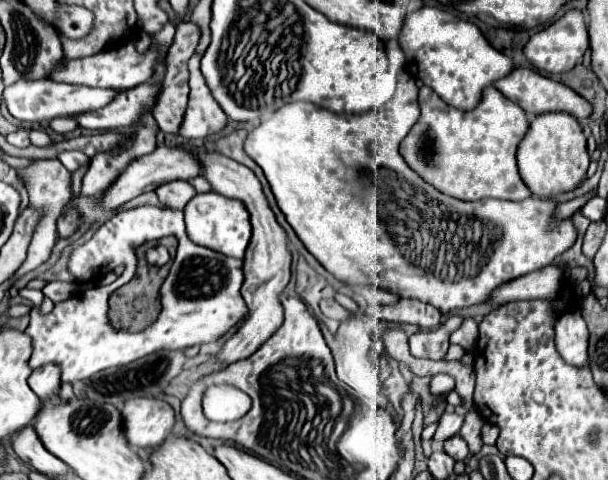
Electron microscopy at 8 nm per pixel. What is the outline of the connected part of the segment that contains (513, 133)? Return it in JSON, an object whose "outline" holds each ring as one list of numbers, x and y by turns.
{"outline":[[428,86,420,88,420,118,414,124,414,128,408,132,408,136,402,140,400,144,400,154,406,160,406,164,420,174,420,178,428,184,432,184,438,192,458,198,458,200,482,200,482,198,500,198,500,200,526,200,530,198,530,190,528,186,522,182,520,174,518,174,518,166,516,166,516,148,522,142,524,134,530,128,530,120,526,116,526,112,510,102,500,90,496,90,494,86,484,90,482,102,470,110,458,110,446,102,442,102,442,98,438,98,438,94,434,94,434,90,430,90]]}

